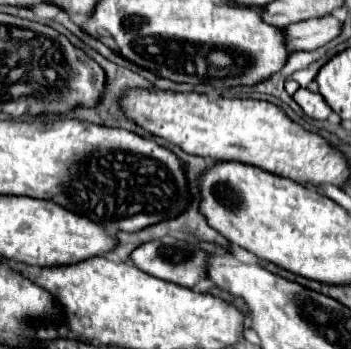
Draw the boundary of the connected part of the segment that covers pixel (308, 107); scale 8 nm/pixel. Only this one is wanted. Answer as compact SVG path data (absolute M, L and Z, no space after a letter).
M299 88L295 94L293 94L295 102L303 108L303 112L309 116L309 118L315 118L315 120L327 120L329 114L331 114L331 108L327 106L327 102L323 100L323 96L319 92L311 92L307 88Z

